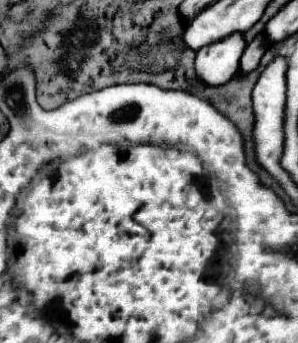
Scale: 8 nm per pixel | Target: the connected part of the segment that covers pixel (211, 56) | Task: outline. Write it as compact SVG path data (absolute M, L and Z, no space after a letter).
M231 33L221 41L211 43L209 47L201 47L197 51L195 67L201 81L209 85L227 83L239 71L239 59L245 49L245 39L239 33Z

